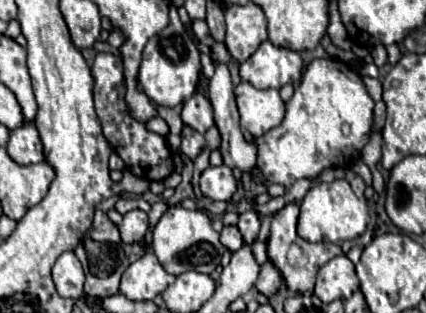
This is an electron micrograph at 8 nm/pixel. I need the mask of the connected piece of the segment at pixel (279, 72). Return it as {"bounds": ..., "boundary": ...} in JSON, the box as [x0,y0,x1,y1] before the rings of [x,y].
{"bounds":[240,41,304,89],"boundary":[[[264,41],[258,47],[258,51],[240,65],[240,77],[258,89],[280,89],[286,83],[298,85],[302,79],[302,71],[304,71],[304,61],[296,51],[284,49],[284,47],[274,47],[270,41]]]}

